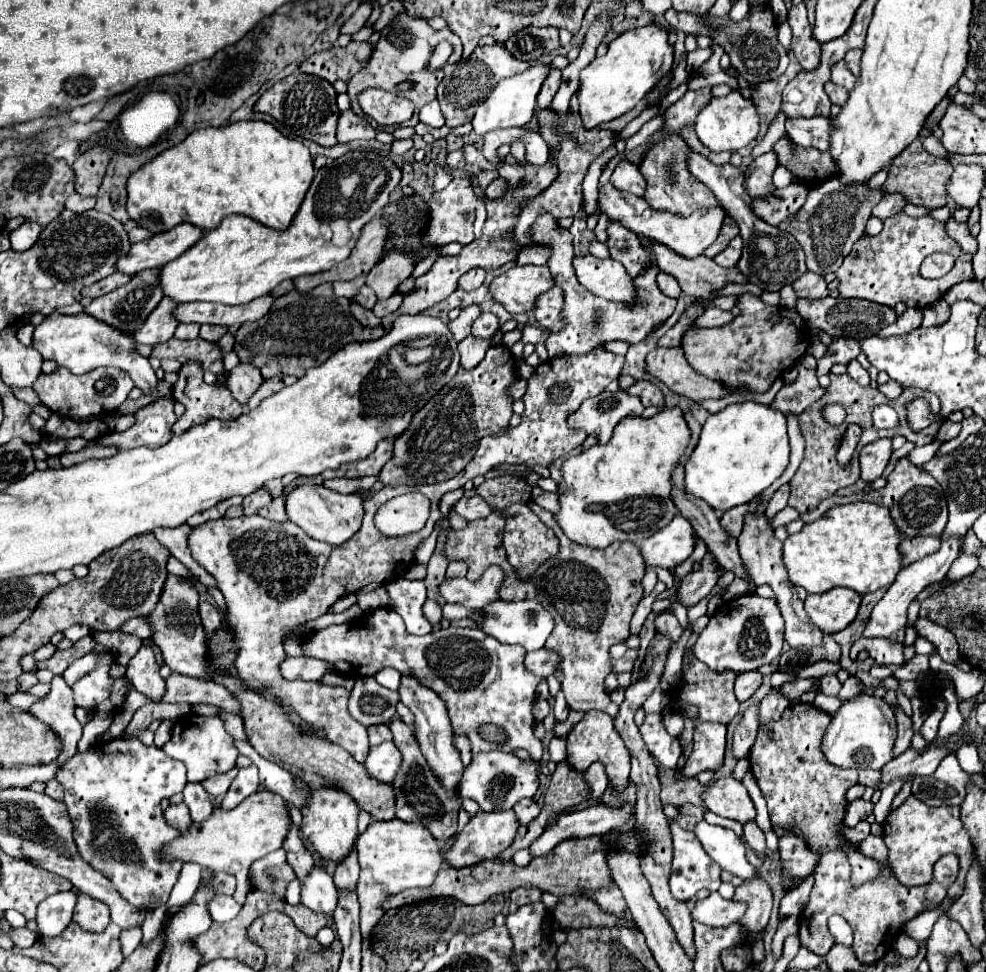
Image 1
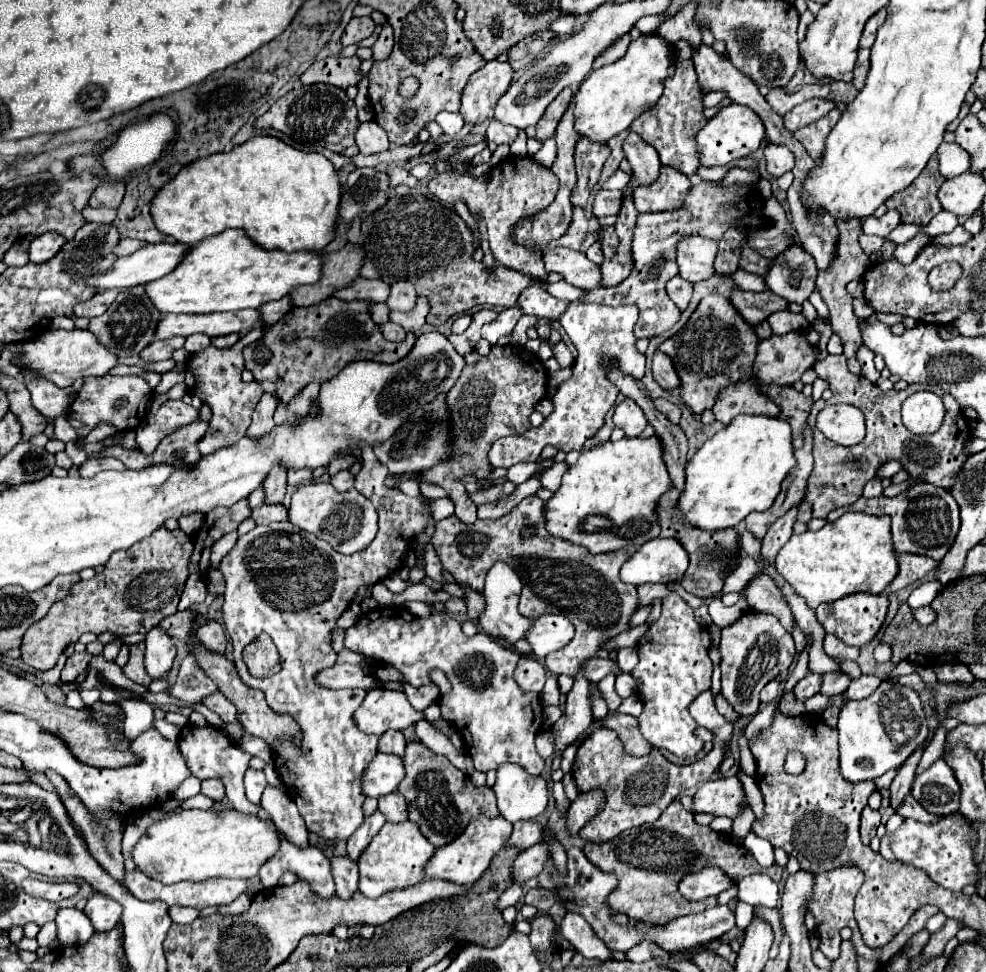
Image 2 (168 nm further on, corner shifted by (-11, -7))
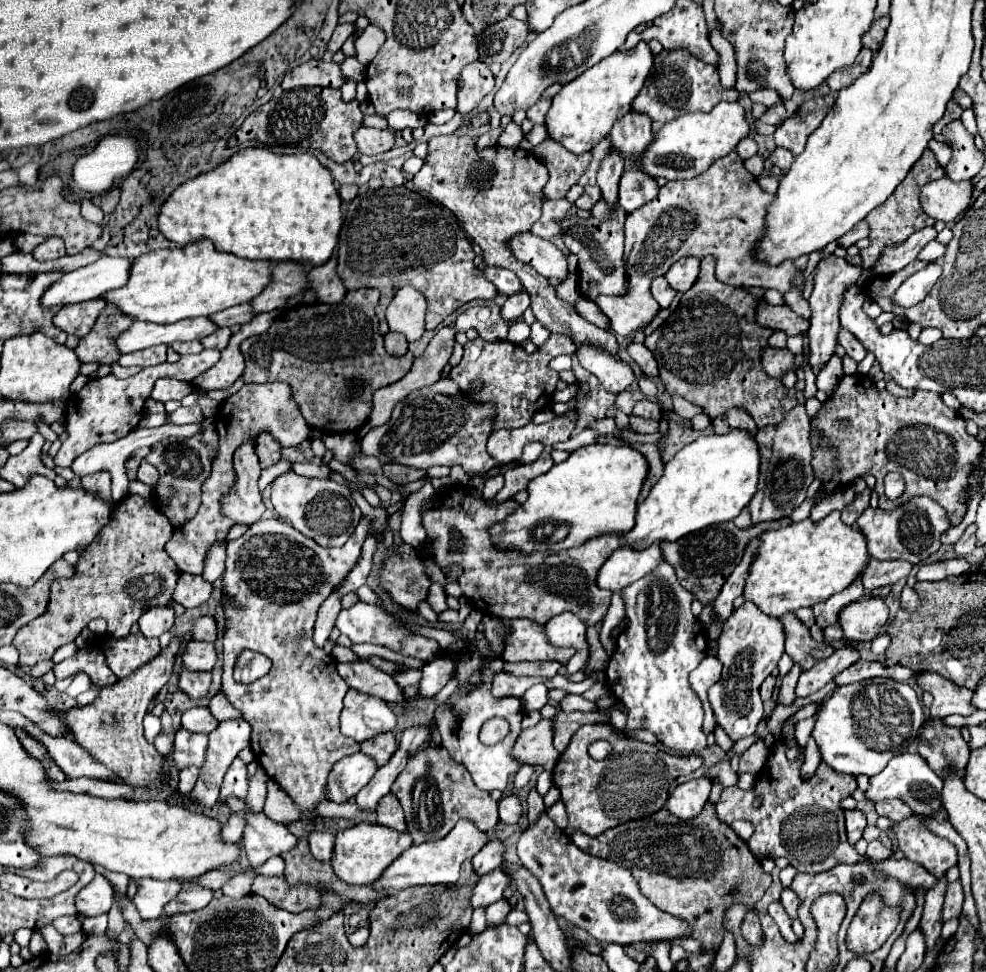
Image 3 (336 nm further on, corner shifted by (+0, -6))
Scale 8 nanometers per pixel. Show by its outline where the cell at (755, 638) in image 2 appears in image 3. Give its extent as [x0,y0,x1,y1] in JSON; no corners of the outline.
[709,601,785,741]

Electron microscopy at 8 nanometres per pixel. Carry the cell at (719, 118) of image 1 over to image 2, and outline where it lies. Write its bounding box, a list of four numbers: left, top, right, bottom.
[696,104,764,168]

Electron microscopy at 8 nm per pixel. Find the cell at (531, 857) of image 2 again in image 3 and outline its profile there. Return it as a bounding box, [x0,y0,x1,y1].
[471,865,509,907]

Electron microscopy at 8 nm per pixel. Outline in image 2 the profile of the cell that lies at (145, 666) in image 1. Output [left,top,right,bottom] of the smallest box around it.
[146,626,176,680]

